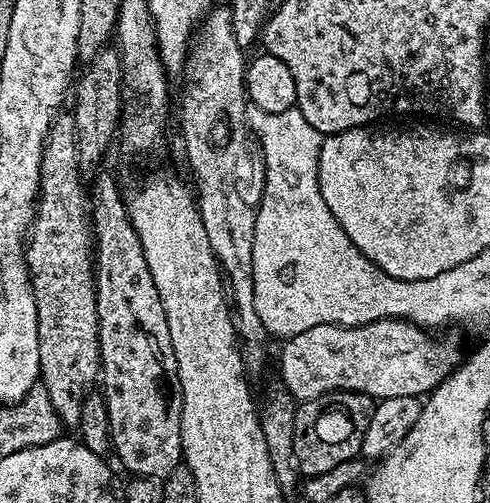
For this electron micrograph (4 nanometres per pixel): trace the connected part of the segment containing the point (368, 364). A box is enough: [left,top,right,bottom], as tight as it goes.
[279,319,462,401]

